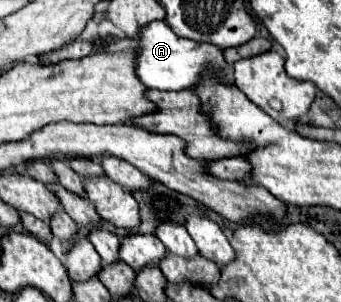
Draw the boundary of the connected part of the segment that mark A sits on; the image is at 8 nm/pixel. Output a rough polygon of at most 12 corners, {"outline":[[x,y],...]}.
{"outline":[[163,21],[141,29],[137,77],[183,91],[215,73],[235,85],[223,49],[181,39]]}

